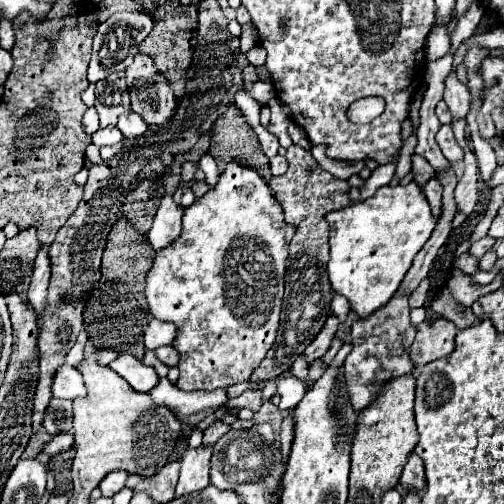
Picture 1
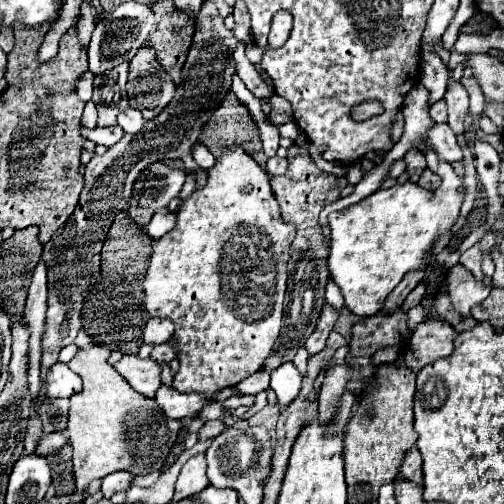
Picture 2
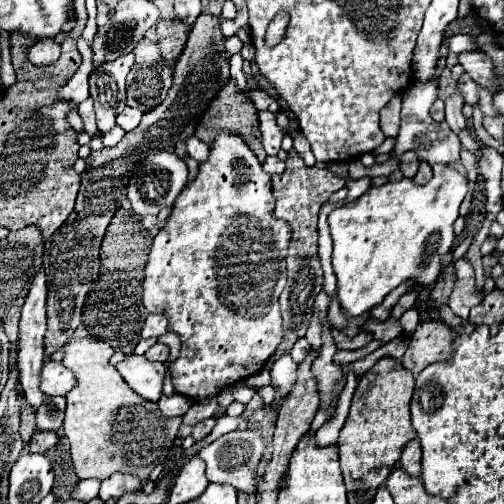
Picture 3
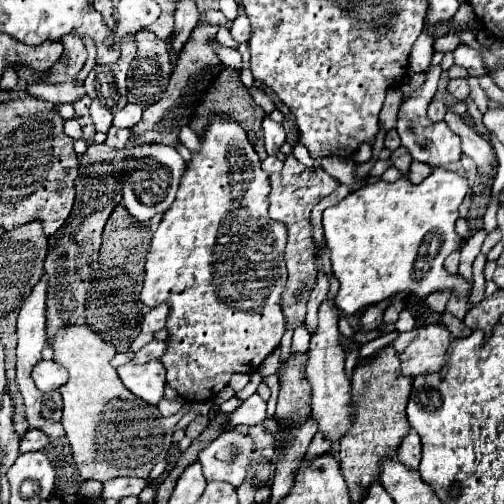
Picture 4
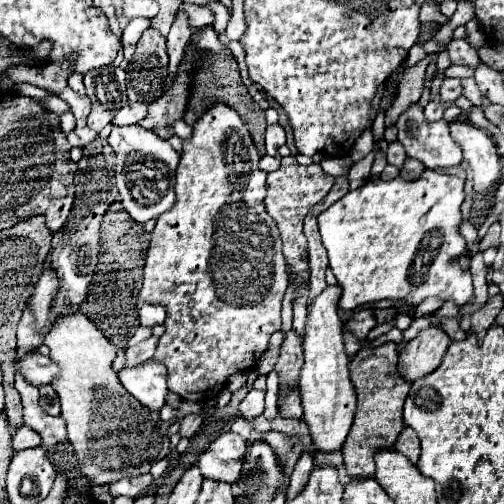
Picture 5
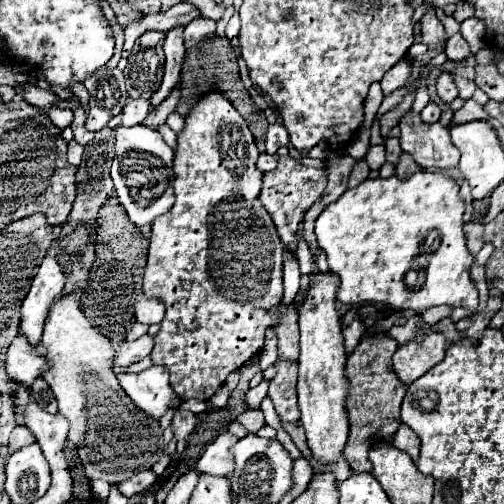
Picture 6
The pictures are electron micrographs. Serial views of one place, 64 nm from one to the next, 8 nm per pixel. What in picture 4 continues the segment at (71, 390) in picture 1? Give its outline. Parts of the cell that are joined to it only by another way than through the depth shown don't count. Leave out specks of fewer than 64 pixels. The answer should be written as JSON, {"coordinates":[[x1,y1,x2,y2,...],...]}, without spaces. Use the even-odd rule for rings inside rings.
{"coordinates":[[40,360,40,364,36,364,32,368,30,376,34,378,36,388,40,388,42,392,58,390,60,384,64,384,64,380,68,380,64,368,60,364,56,364,54,360]]}

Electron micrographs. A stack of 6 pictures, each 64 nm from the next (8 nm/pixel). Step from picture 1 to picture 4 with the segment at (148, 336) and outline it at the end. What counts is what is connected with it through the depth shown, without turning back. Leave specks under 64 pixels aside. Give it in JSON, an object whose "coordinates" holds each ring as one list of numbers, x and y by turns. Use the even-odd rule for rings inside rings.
{"coordinates":[[160,304,156,308,148,308,144,318,142,318,142,332,156,332,162,330,166,324,166,316,168,316,168,306]]}

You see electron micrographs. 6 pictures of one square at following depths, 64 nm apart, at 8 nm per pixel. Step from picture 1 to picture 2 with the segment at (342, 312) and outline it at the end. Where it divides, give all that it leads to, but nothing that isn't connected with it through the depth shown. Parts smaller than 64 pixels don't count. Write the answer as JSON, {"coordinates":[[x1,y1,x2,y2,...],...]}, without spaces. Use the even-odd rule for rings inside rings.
{"coordinates":[[332,276,328,278,328,284,326,284,326,302,332,304,336,310,340,310,344,306,344,300,340,296,340,288,336,288,336,282,332,280]]}

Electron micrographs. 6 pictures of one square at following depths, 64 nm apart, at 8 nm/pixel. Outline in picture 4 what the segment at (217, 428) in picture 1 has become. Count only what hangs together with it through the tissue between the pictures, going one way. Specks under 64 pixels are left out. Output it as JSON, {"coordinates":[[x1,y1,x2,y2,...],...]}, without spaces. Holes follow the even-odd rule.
{"coordinates":[[198,416,196,420,192,420,192,422,188,424,188,428,186,428,186,436,188,436,188,438,192,438,192,440,194,440,194,438,198,438,198,436,200,436,200,432,208,426,208,422,210,422,210,420,208,420,208,416]]}

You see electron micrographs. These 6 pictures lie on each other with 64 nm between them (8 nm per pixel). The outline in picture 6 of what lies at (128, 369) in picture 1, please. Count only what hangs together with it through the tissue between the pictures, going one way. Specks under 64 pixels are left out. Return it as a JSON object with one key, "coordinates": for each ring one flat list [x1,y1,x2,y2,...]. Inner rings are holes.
{"coordinates":[[150,366,148,370,138,374,118,374,118,382,128,398,154,420,160,420,178,400,164,366]]}

